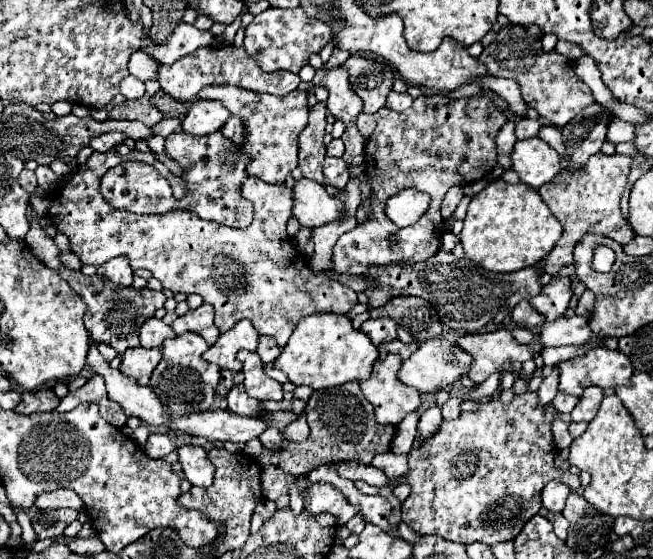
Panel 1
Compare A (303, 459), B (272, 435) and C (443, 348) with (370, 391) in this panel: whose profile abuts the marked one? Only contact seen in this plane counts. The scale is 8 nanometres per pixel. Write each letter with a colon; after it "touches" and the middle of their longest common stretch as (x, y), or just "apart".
A: touches (373, 408)
B: apart
C: touches (404, 383)

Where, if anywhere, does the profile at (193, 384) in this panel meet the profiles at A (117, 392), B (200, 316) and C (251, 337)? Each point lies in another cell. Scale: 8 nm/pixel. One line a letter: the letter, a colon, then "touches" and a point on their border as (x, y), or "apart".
A: touches (160, 401)
B: touches (198, 334)
C: touches (210, 362)

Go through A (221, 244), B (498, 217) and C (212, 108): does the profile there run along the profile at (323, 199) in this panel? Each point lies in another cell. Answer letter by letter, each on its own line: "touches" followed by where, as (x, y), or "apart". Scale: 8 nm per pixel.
A: touches (293, 202)
B: apart
C: apart

